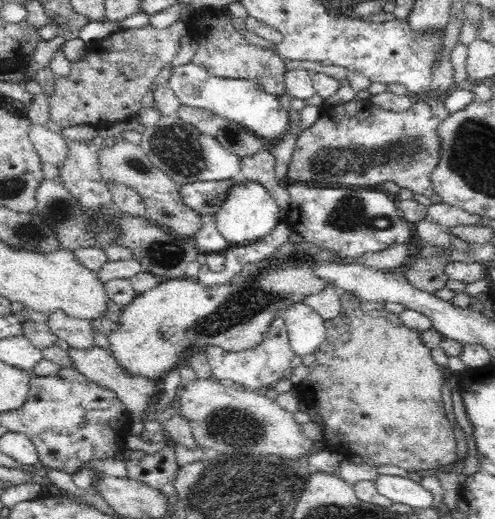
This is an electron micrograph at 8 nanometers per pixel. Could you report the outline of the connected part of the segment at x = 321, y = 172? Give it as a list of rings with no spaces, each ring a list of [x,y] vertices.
[[[428,93],[422,96],[416,97],[413,99],[414,104],[408,110],[403,113],[394,113],[388,110],[382,110],[379,107],[373,106],[370,102],[370,99],[358,99],[354,97],[347,103],[339,104],[339,105],[325,105],[322,107],[322,110],[319,114],[318,119],[312,124],[312,126],[304,129],[299,138],[296,138],[296,144],[294,144],[294,152],[292,154],[292,158],[290,164],[287,168],[288,180],[290,183],[304,183],[308,186],[317,186],[317,187],[340,187],[343,188],[368,188],[368,186],[382,186],[384,182],[394,182],[400,186],[400,189],[406,188],[415,195],[422,195],[425,197],[431,197],[434,193],[433,186],[431,183],[431,174],[434,172],[435,167],[438,164],[438,160],[440,160],[440,148],[442,148],[442,141],[440,141],[440,135],[436,133],[436,128],[438,128],[438,124],[448,118],[450,116],[450,111],[446,109],[446,105],[444,105],[444,98],[446,96],[435,96],[434,94]]]

